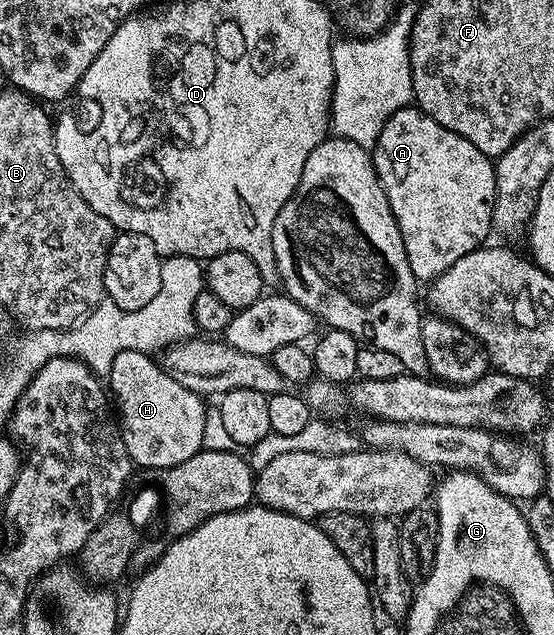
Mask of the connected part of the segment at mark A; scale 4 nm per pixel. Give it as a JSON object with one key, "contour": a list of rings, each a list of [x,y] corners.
{"contour":[[[409,105],[398,113],[394,113],[390,117],[390,121],[386,121],[386,125],[382,129],[375,147],[371,148],[370,154],[376,175],[380,178],[382,189],[390,201],[390,209],[394,213],[394,221],[398,221],[398,229],[402,233],[402,241],[406,245],[406,261],[410,265],[410,269],[417,281],[431,281],[438,278],[442,273],[446,273],[446,269],[450,269],[454,265],[454,261],[458,261],[458,257],[466,257],[466,253],[476,250],[477,247],[487,240],[484,238],[487,237],[488,231],[490,235],[490,232],[493,230],[492,210],[496,200],[496,168],[493,160],[489,156],[482,154],[478,149],[474,149],[474,145],[470,145],[470,141],[466,141],[466,137],[446,129],[446,125],[438,125],[438,121],[434,121],[434,117],[430,117],[425,111],[421,111],[415,105]]]}

